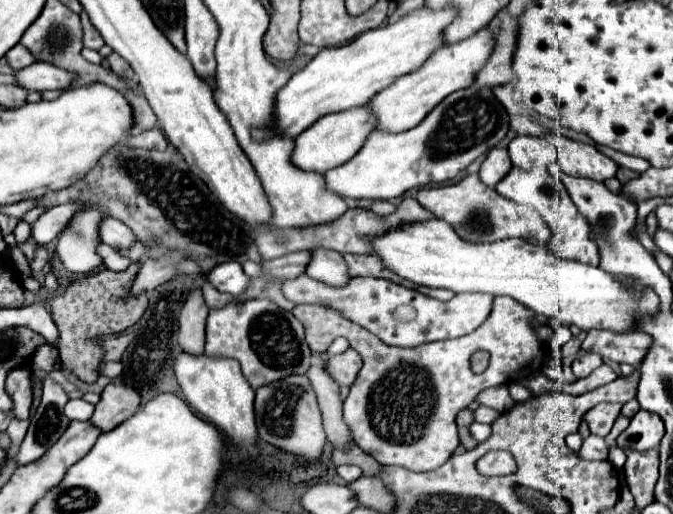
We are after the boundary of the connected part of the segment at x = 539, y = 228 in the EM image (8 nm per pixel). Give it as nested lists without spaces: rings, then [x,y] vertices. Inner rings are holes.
[[[468,175],[460,183],[444,185],[444,187],[424,187],[416,193],[416,201],[428,209],[434,217],[444,219],[454,227],[454,231],[472,243],[494,243],[510,237],[522,237],[522,239],[538,239],[540,243],[548,243],[552,233],[548,231],[548,225],[532,207],[518,205],[502,195],[498,195],[494,189],[486,187],[478,175]]]

